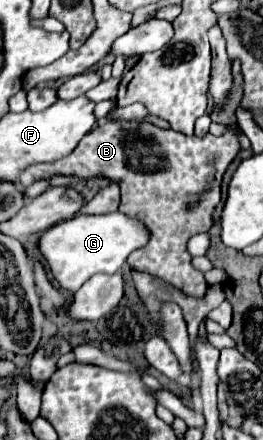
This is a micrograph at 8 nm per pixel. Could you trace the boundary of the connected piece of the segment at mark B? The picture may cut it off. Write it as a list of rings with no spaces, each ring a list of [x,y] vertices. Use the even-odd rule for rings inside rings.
[[[105,122],[83,136],[75,152],[59,162],[29,166],[19,176],[23,186],[37,180],[51,180],[57,174],[75,178],[103,176],[121,188],[119,210],[129,218],[141,220],[149,230],[149,242],[135,250],[127,264],[135,270],[145,270],[191,294],[205,294],[205,278],[191,266],[191,256],[185,248],[189,236],[207,232],[213,224],[213,212],[221,202],[221,178],[231,160],[239,152],[235,130],[229,128],[223,136],[207,134],[199,142],[191,142],[175,130],[161,130],[149,122]]]

